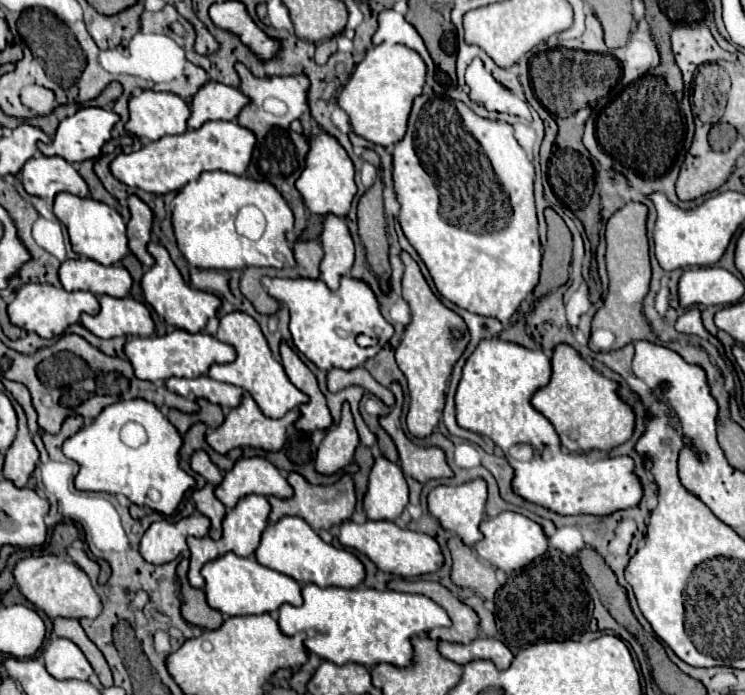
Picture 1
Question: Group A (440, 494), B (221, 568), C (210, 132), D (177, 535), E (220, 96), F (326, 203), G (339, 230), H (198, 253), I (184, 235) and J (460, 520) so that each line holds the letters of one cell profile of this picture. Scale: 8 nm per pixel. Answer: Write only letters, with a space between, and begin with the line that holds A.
A J
B
C
D
E
F
G
H I

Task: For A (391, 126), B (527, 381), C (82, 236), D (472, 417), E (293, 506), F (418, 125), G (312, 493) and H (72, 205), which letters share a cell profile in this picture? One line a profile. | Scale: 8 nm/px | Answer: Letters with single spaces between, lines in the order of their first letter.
A
B D
C H
E G
F

